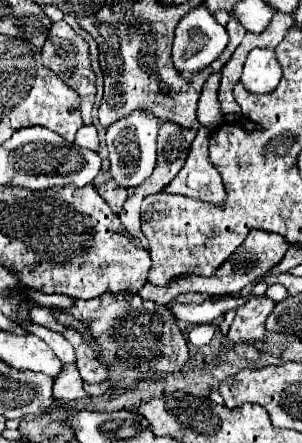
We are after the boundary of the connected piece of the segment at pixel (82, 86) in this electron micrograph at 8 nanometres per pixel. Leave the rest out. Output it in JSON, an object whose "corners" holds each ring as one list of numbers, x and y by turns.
{"corners":[[58,21,52,23,50,31,48,31,48,39,42,47,42,61,44,67,48,67,52,73,56,73,70,89,74,89,80,99,82,99,82,119,84,125,92,123,92,105,94,105,94,95,96,95,96,83,94,83,94,71,90,67,90,57,88,57,88,43,66,23,66,21]]}

